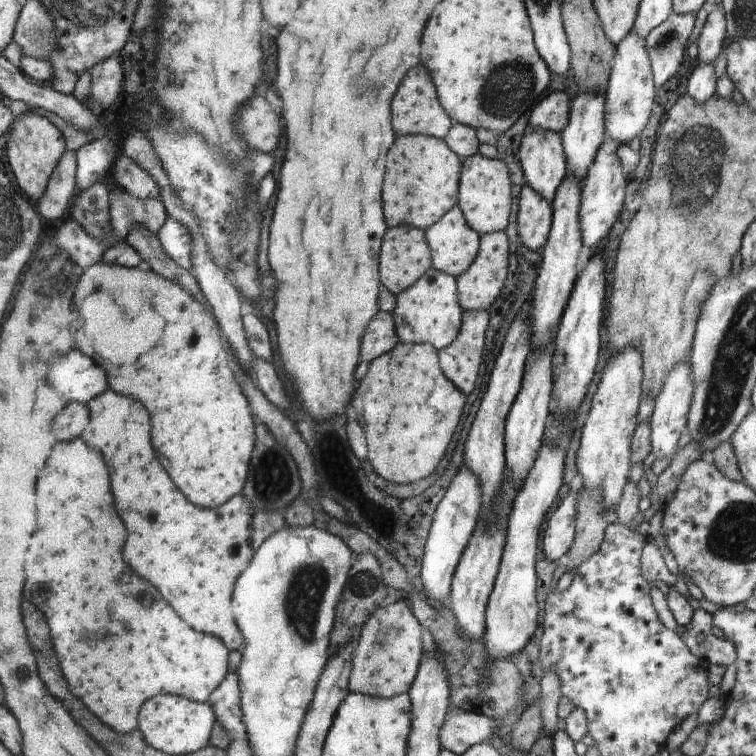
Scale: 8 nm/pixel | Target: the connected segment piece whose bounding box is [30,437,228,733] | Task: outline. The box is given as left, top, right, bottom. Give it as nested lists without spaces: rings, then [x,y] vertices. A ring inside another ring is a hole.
[[[83,437],[74,442],[58,441],[58,446],[54,446],[52,470],[46,470],[48,474],[38,484],[38,536],[34,536],[34,550],[30,550],[32,602],[40,604],[50,618],[58,656],[64,662],[64,672],[70,678],[74,694],[107,725],[119,732],[133,733],[140,729],[142,707],[156,694],[177,694],[201,703],[208,701],[228,674],[228,647],[218,638],[190,628],[162,598],[158,588],[150,586],[148,580],[126,564],[124,548],[130,532],[116,510],[112,476],[104,458],[105,454],[91,447]],[[106,602],[114,606],[120,602],[118,616],[108,616],[106,608],[112,608],[104,606]]]

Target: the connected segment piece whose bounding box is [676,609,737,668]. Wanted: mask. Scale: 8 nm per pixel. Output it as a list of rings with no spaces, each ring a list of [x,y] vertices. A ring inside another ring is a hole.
[[[700,609],[695,611],[692,621],[687,626],[679,627],[676,632],[698,658],[704,658],[710,665],[726,668],[737,660],[735,645],[726,638],[716,638],[712,629],[711,614]]]

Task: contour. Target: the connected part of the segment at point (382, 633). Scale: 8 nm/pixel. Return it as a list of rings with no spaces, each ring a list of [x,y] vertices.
[[[402,600],[379,607],[371,614],[357,633],[359,641],[354,650],[348,683],[350,692],[384,699],[392,698],[392,694],[382,696],[382,666],[390,670],[390,692],[409,692],[412,689],[412,682],[417,678],[416,672],[419,672],[418,666],[421,666],[420,660],[423,660],[423,642],[420,642],[422,626],[418,622]]]

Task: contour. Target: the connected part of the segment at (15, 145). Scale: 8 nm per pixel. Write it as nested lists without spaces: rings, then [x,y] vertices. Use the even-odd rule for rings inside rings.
[[[32,111],[19,116],[8,139],[8,157],[17,181],[36,201],[44,197],[50,180],[68,151],[66,136],[52,120]]]

